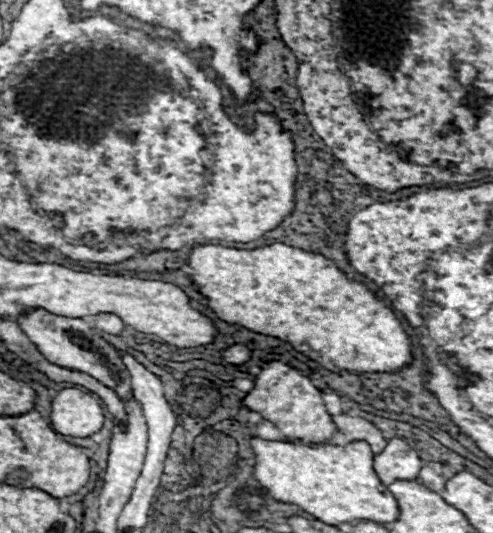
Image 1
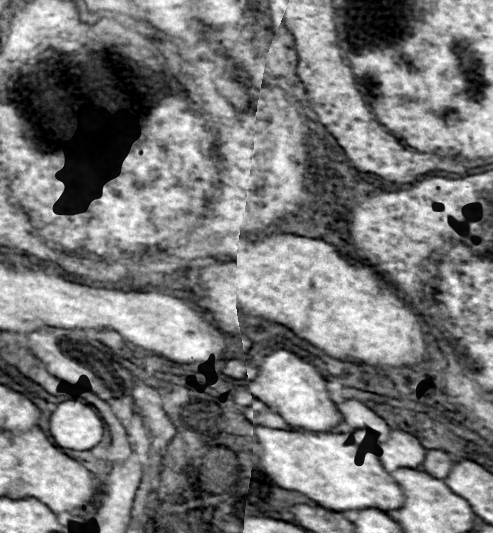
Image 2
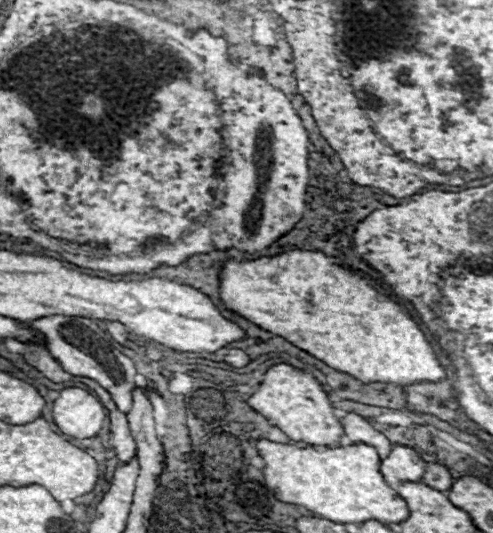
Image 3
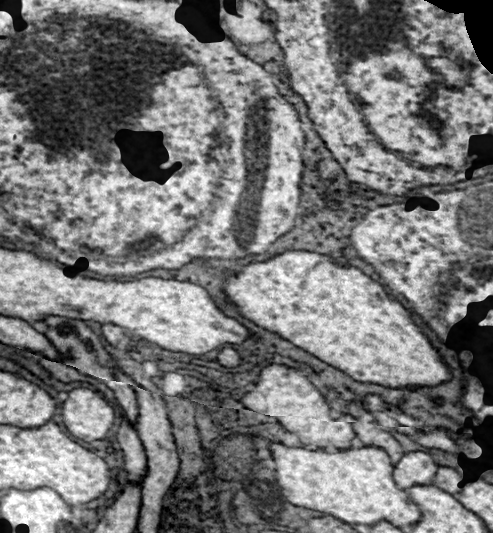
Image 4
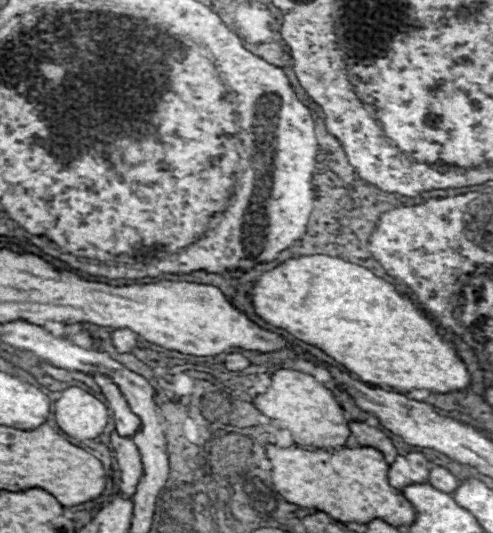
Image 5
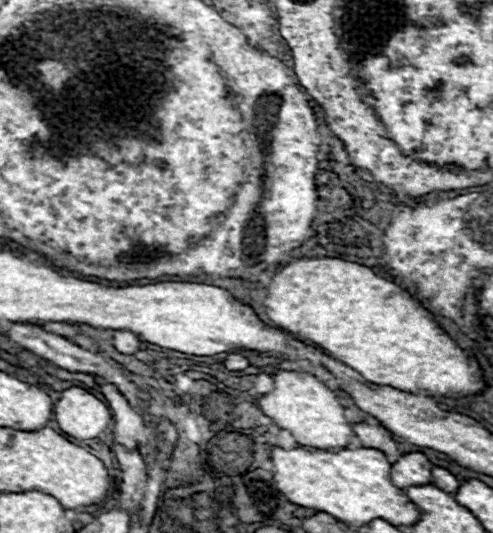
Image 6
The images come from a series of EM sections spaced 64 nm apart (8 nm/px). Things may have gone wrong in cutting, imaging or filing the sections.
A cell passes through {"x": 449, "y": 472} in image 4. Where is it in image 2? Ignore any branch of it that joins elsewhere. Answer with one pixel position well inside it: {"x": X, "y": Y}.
{"x": 437, "y": 463}

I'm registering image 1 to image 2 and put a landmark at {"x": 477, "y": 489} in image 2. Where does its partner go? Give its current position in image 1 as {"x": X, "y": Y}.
{"x": 475, "y": 502}

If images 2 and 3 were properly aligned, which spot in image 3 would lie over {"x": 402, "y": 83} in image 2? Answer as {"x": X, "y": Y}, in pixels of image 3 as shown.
{"x": 400, "y": 96}

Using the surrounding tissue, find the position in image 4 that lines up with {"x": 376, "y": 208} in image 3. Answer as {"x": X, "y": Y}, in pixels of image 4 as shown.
{"x": 368, "y": 206}

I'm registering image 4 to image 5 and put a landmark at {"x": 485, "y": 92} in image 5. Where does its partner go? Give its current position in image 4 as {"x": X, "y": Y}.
{"x": 477, "y": 90}

